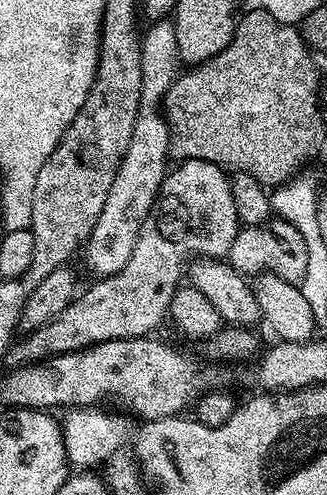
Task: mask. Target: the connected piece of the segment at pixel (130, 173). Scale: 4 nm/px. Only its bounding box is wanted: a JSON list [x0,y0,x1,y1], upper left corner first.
[85,18,181,277]

